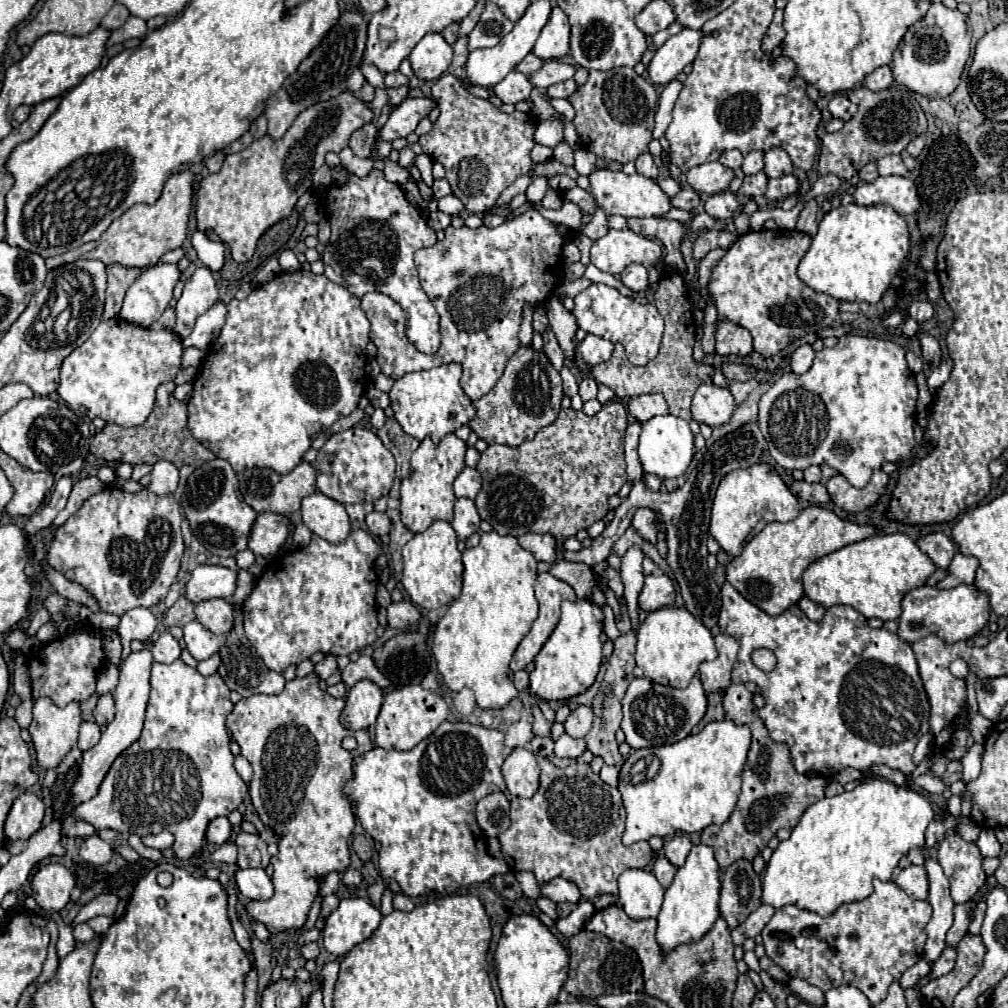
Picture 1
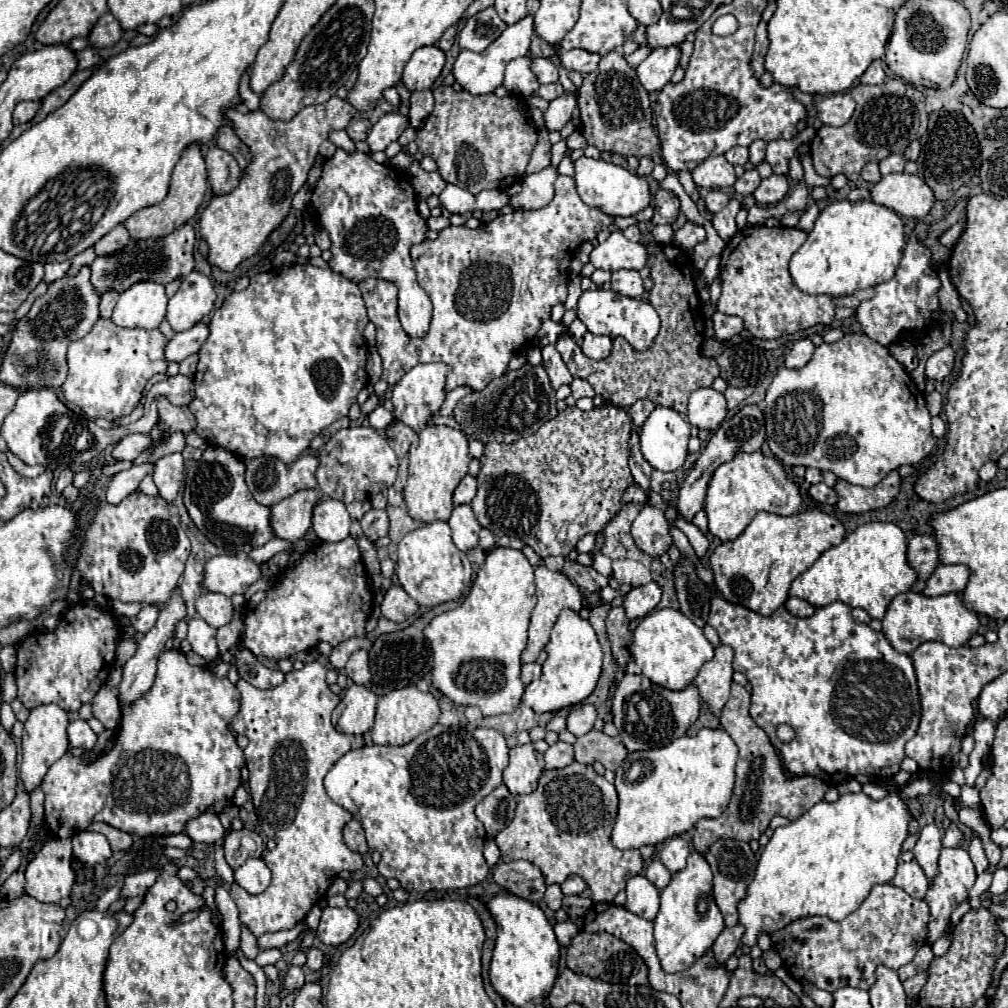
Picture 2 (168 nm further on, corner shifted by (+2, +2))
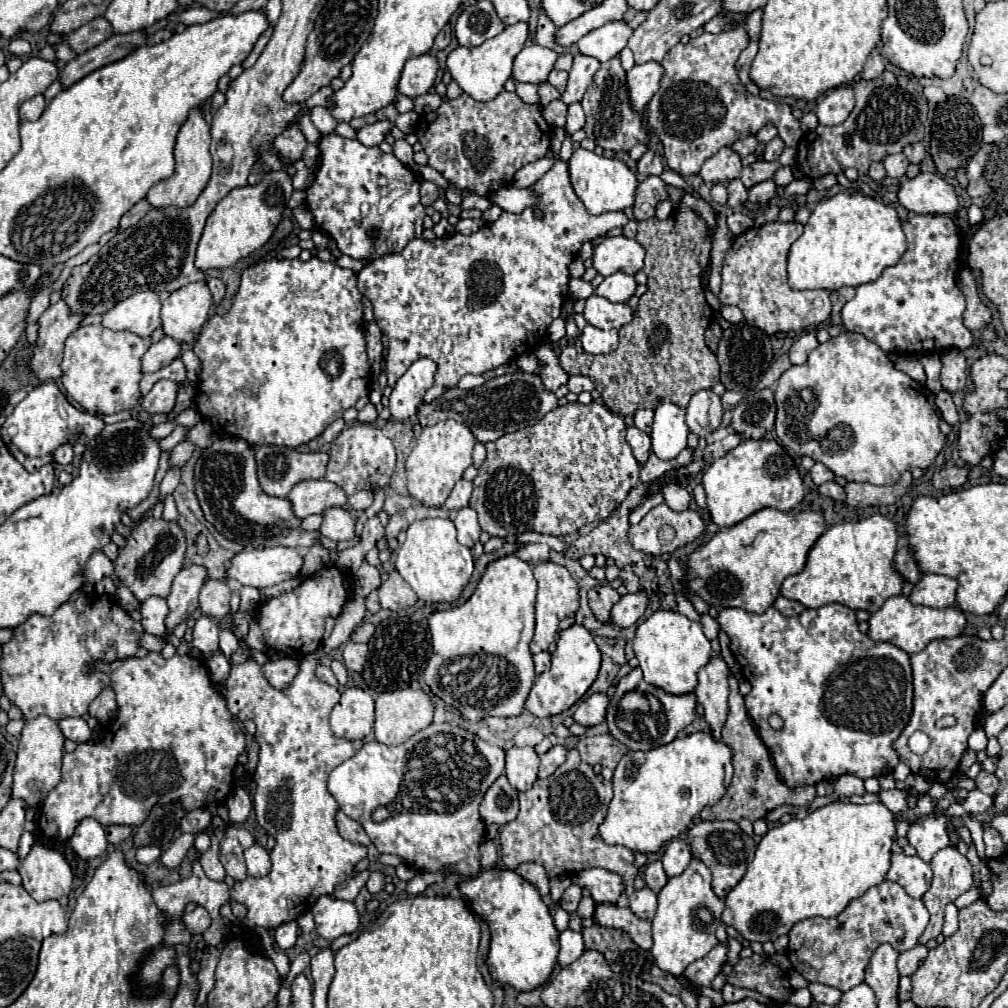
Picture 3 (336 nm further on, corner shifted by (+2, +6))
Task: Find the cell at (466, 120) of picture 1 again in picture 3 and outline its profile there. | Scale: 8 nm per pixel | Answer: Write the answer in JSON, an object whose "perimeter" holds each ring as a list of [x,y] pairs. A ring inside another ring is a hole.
{"perimeter":[[[503,90],[495,100],[489,102],[477,102],[469,94],[461,94],[455,100],[443,102],[433,114],[423,116],[415,130],[419,142],[423,144],[423,150],[429,156],[429,166],[439,170],[449,186],[445,190],[445,198],[449,204],[461,204],[461,192],[469,190],[479,196],[489,196],[497,192],[503,186],[509,186],[513,180],[513,174],[523,168],[529,162],[535,162],[543,158],[551,144],[551,126],[543,118],[543,110],[539,104],[525,104],[515,92]]]}

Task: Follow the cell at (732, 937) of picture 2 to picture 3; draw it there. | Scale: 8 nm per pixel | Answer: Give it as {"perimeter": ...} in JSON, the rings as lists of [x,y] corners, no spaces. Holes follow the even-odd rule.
{"perimeter":[[[717,944],[705,958],[689,964],[683,976],[695,986],[711,986],[711,980],[719,974],[725,960],[727,960],[727,946]]]}

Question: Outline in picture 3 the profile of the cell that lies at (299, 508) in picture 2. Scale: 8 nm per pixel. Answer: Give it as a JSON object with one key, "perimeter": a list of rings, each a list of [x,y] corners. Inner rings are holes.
{"perimeter":[[[307,480],[293,486],[289,500],[295,516],[307,518],[311,514],[323,514],[327,508],[343,506],[347,502],[347,494],[329,480]]]}

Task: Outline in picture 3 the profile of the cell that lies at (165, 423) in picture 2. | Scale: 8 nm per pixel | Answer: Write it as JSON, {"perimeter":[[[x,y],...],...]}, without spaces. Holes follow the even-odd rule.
{"perimeter":[[[159,380],[153,390],[141,398],[141,406],[149,414],[161,414],[161,412],[171,412],[171,406],[175,406],[177,400],[177,390],[179,384],[173,380]]]}

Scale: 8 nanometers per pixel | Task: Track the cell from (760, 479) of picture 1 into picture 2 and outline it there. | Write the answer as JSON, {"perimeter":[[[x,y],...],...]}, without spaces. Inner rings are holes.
{"perimeter":[[[761,452],[737,454],[731,462],[721,464],[707,490],[705,512],[709,518],[709,532],[721,542],[735,540],[755,518],[757,512],[793,516],[801,508],[801,496],[797,484],[785,474],[783,466],[773,456],[763,456]]]}

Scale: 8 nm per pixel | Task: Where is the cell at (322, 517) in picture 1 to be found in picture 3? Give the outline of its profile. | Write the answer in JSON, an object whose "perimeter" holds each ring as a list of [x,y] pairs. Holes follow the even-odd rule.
{"perimeter":[[[329,508],[323,514],[323,522],[319,528],[321,536],[329,540],[353,540],[355,538],[355,520],[345,508]]]}

